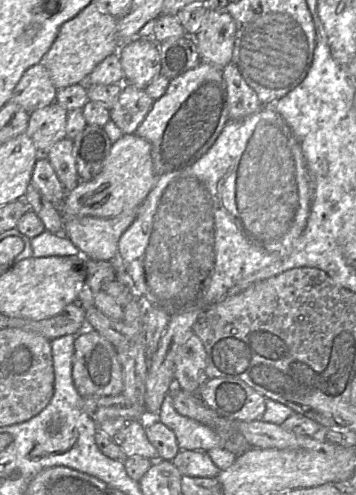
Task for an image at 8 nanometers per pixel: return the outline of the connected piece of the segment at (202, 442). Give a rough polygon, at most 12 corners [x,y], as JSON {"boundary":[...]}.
{"boundary":[[170,394],[157,419],[180,450],[222,448],[211,428],[176,411]]}

